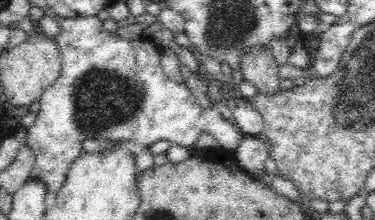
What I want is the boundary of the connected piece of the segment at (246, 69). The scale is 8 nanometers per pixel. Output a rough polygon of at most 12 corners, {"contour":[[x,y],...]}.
{"contour":[[270,46],[243,52],[240,71],[259,94],[282,90]]}

